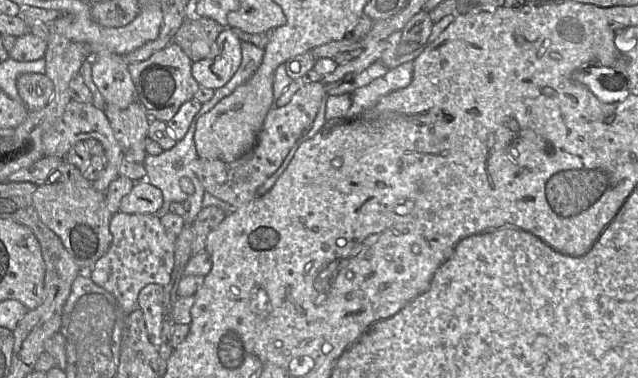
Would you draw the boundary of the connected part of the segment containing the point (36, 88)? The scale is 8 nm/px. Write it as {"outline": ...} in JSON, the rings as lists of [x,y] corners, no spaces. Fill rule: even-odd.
{"outline":[[[24,73],[17,78],[17,90],[29,111],[44,108],[52,99],[54,84],[46,74]]]}

